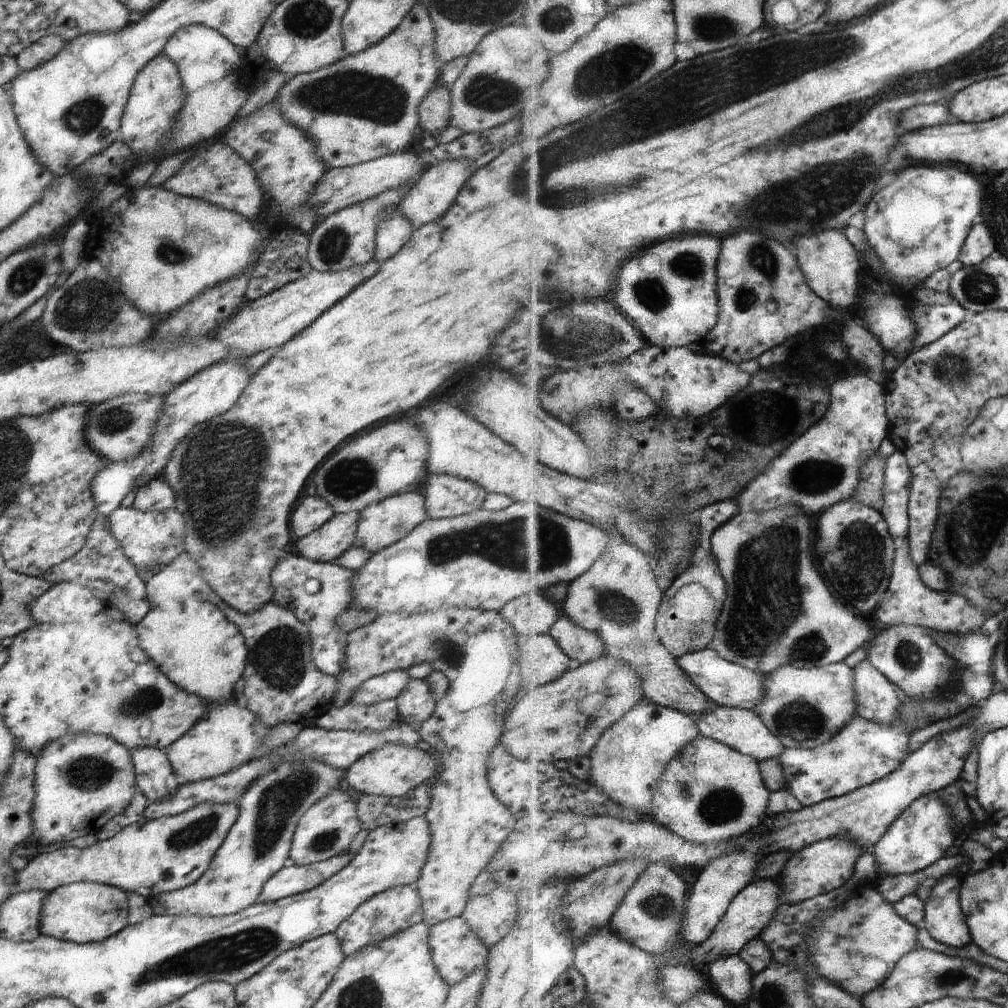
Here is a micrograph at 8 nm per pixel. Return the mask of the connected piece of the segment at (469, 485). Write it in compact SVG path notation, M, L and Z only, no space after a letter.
M428 475L425 509L430 519L447 519L477 511L486 491L476 483L450 475Z

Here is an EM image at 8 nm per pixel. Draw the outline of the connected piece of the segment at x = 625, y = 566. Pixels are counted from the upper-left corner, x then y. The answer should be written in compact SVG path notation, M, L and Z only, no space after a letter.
M612 537L610 550L597 564L564 587L560 604L563 613L572 620L600 633L608 652L632 664L643 679L646 699L697 717L713 711L718 704L692 680L672 650L661 641L657 618L661 615L666 591L642 549L622 541L621 537Z

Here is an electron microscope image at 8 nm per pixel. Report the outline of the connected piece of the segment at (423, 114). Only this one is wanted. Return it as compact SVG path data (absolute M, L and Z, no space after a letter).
M439 85L421 100L417 108L419 125L436 135L442 132L451 120L451 91Z

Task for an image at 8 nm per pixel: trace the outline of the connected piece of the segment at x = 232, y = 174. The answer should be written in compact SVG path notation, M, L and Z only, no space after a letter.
M222 138L202 144L194 152L191 159L161 187L182 196L208 201L254 221L260 212L264 192L250 164L231 149L230 145L224 144Z

